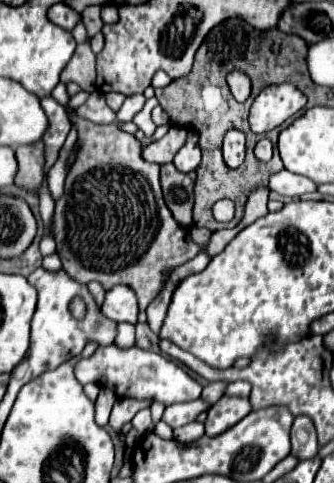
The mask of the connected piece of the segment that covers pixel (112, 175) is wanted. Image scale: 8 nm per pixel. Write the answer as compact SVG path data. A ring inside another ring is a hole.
M73 116L73 122L77 124L79 130L81 148L77 152L75 164L67 174L65 192L55 202L53 236L57 242L57 252L61 256L61 262L65 260L65 272L69 272L69 276L75 278L77 282L87 284L91 280L97 280L103 284L105 290L113 288L115 284L127 284L135 290L139 298L139 310L145 310L155 300L155 296L159 296L161 286L165 286L171 272L177 266L191 260L199 250L191 242L189 232L175 222L173 214L165 206L159 184L159 170L161 170L159 164L173 162L179 148L187 142L187 130L171 126L161 140L149 144L143 150L143 144L133 134L123 132L115 122L93 124L77 116Z

